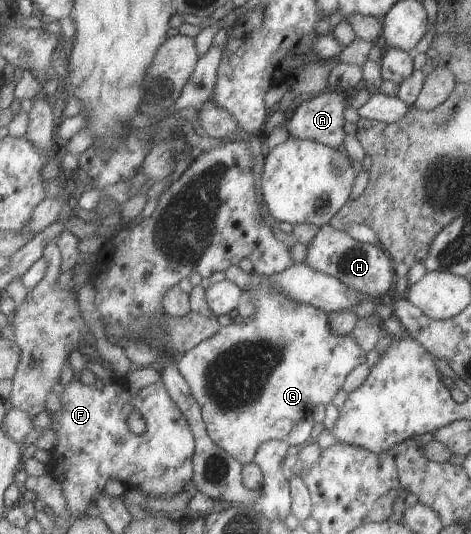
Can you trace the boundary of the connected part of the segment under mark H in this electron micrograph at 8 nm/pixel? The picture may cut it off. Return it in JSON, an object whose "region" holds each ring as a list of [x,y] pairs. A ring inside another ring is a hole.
{"region":[[[329,224],[320,227],[318,234],[312,238],[306,250],[304,264],[310,266],[312,270],[340,280],[348,288],[352,288],[360,294],[366,294],[372,299],[379,297],[386,300],[395,283],[390,260],[379,246],[357,242],[346,232],[335,230]]]}

